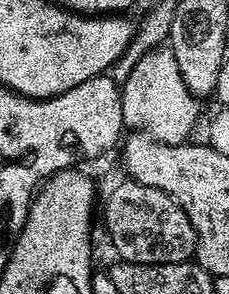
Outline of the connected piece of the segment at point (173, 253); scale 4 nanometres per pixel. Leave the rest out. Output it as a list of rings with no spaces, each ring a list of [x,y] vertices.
[[[127,178],[104,201],[106,231],[119,260],[144,265],[184,263],[195,254],[198,238],[188,213],[170,195]]]

